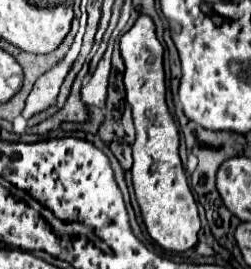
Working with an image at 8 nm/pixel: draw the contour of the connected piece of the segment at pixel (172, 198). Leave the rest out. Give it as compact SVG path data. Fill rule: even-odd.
M139 16L137 22L129 32L121 36L121 56L125 62L125 92L127 102L133 110L133 122L135 122L135 142L132 145L133 165L131 168L132 184L137 196L137 204L141 208L141 216L145 222L145 228L149 236L166 252L182 253L197 244L199 234L199 212L197 202L193 198L193 192L187 184L187 176L179 158L179 128L173 122L167 102L165 102L165 70L163 70L163 46L157 40L155 24L149 16Z

